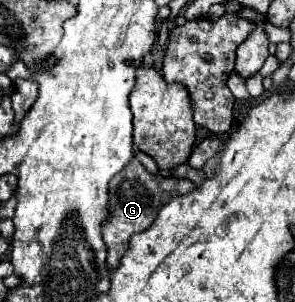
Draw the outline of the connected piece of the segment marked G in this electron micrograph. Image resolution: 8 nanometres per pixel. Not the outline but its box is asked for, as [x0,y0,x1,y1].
[102,157,196,269]

